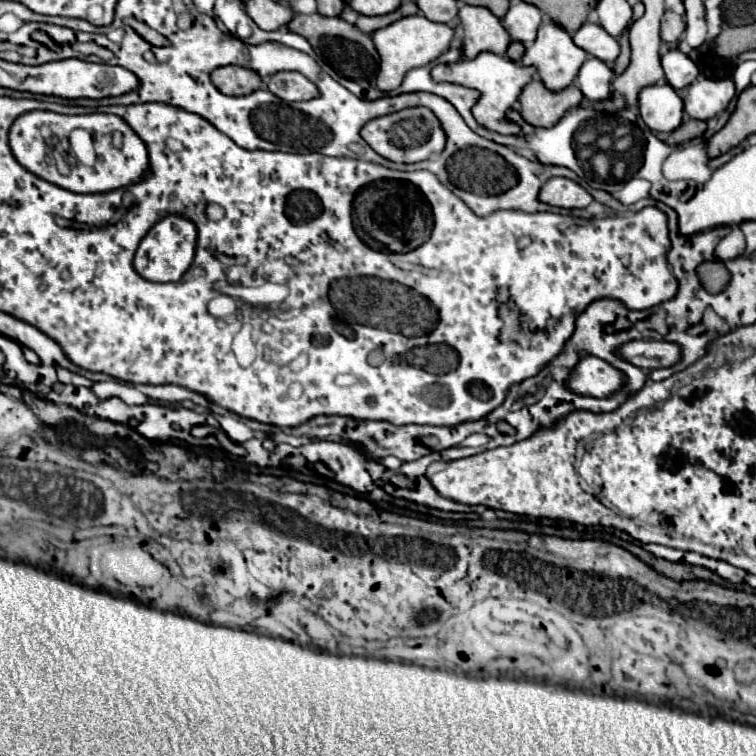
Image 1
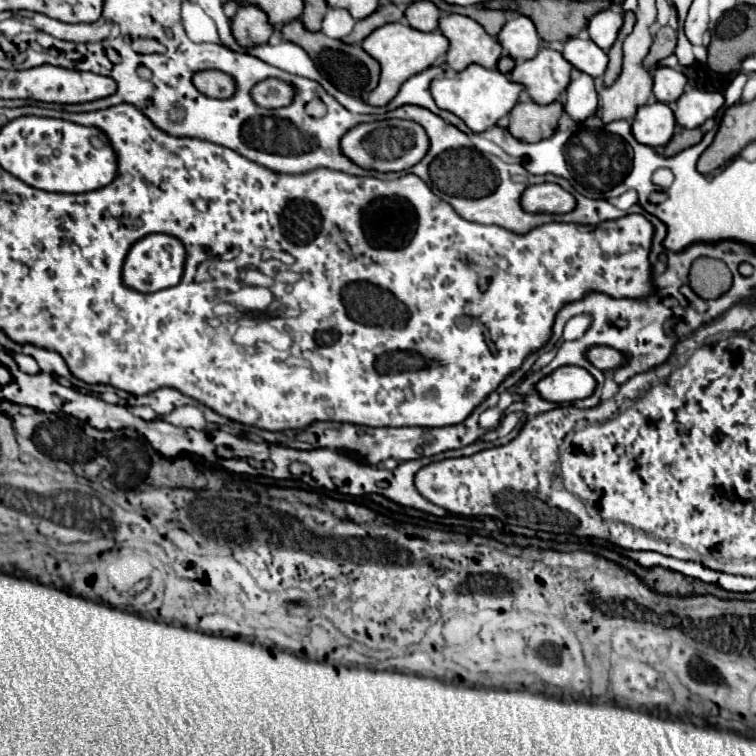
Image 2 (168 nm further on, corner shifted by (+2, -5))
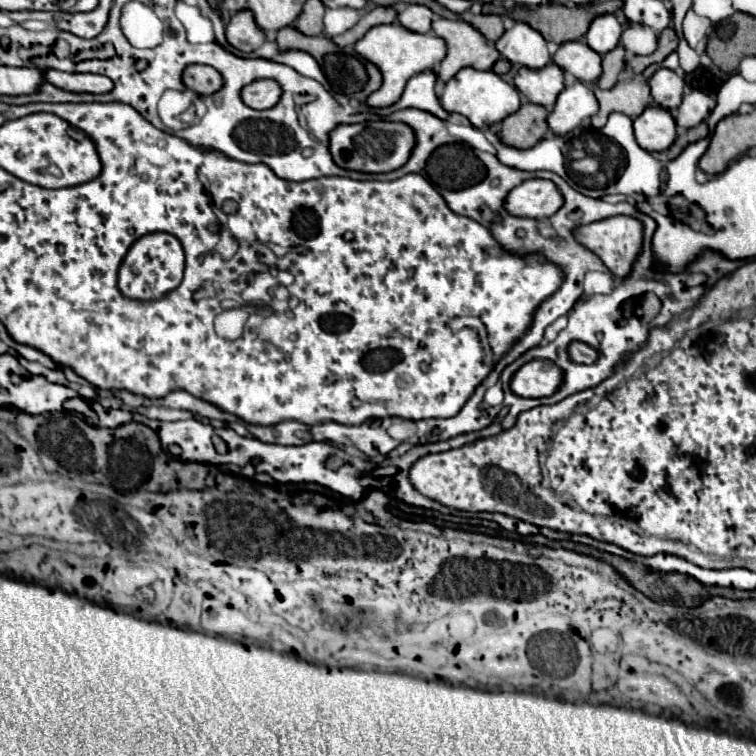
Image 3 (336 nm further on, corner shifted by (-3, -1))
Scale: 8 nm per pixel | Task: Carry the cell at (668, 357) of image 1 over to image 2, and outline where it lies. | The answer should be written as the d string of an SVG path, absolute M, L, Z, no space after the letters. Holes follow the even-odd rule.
M592 347L588 349L586 357L590 359L590 363L602 371L610 371L610 369L618 369L620 365L626 363L626 355L620 353L618 349L612 347Z

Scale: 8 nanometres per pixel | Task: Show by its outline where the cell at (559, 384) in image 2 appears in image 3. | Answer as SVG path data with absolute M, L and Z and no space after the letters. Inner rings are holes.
M529 361L511 377L517 397L547 397L563 383L563 371L553 361Z

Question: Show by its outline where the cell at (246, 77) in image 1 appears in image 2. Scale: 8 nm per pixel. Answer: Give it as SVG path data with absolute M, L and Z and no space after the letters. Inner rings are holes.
M198 71L192 77L196 89L214 99L228 99L236 93L236 83L224 71Z

